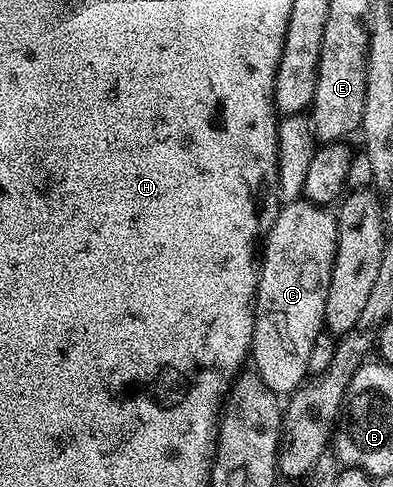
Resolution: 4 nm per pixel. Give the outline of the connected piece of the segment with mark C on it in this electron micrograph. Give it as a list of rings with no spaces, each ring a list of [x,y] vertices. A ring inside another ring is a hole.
[[[297,200],[281,205],[280,215],[274,220],[274,224],[268,229],[266,237],[262,242],[262,257],[258,262],[258,277],[256,280],[256,301],[254,303],[254,328],[252,329],[252,349],[250,351],[251,361],[257,374],[262,376],[262,380],[277,394],[277,396],[287,396],[293,390],[299,388],[300,383],[309,377],[308,361],[310,360],[310,348],[314,348],[314,340],[325,329],[324,313],[326,312],[326,296],[330,292],[330,276],[334,268],[334,256],[336,255],[336,216],[331,209],[315,206],[307,200]]]

